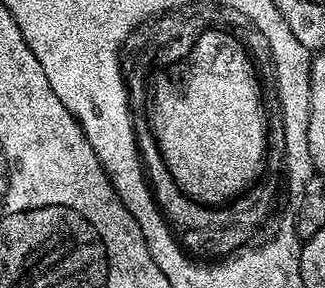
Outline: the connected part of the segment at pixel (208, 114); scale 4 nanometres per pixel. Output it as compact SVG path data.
M221 34L201 38L191 58L159 84L153 104L155 140L176 184L189 197L201 204L221 206L236 199L262 175L268 152L268 129L261 99L260 80L247 49Z

